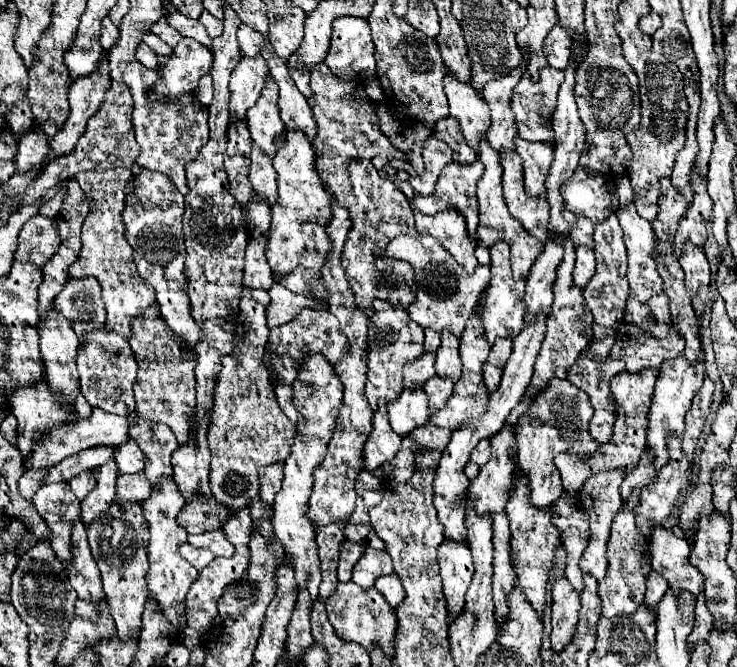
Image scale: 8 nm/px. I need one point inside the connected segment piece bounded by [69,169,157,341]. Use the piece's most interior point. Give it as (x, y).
(106, 255)

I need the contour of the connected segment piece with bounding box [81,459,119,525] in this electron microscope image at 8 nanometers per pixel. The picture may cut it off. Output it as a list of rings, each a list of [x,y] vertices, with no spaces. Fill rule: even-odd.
[[[111,459],[111,463],[105,463],[103,467],[97,469],[97,487],[81,501],[81,521],[93,523],[111,507],[113,497],[115,497],[115,479],[117,479],[117,463]]]

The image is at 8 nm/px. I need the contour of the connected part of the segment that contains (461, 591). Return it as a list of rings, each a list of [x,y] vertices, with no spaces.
[[[445,539],[441,545],[439,545],[439,567],[441,567],[441,577],[443,577],[443,593],[445,593],[445,599],[447,599],[447,609],[451,611],[451,617],[463,613],[463,607],[465,607],[465,599],[463,595],[467,593],[467,587],[471,583],[471,575],[475,571],[473,567],[473,559],[471,559],[471,549],[467,549],[467,541],[463,543],[451,543],[451,539]]]

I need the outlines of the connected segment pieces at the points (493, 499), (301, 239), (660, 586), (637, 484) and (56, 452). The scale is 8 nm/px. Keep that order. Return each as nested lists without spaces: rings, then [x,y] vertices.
[[[507,425],[499,435],[491,435],[491,459],[481,465],[479,475],[469,483],[467,497],[475,501],[477,513],[503,511],[507,505],[515,459],[511,459],[511,447],[515,447],[515,435],[507,431]]]
[[[285,131],[285,139],[287,143],[273,157],[273,167],[279,175],[279,201],[273,207],[271,231],[267,235],[267,263],[275,281],[289,275],[295,267],[319,273],[327,263],[331,247],[331,239],[325,231],[331,221],[331,197],[315,171],[313,147],[303,131]]]
[[[651,571],[651,573],[649,573],[649,577],[647,577],[645,605],[647,605],[647,609],[649,609],[649,611],[653,611],[655,615],[657,615],[657,605],[659,605],[661,597],[667,593],[667,589],[669,589],[667,581],[665,581],[665,579],[663,579],[659,573]]]
[[[643,453],[641,455],[641,461],[639,461],[639,467],[635,471],[627,473],[625,479],[623,479],[623,483],[621,483],[621,499],[623,499],[623,505],[627,505],[627,499],[629,499],[631,491],[641,491],[649,483],[653,483],[655,475],[657,475],[657,471],[651,465],[651,455],[649,453]]]
[[[93,409],[89,419],[83,419],[81,423],[73,423],[73,425],[57,425],[49,431],[49,435],[45,435],[35,447],[33,447],[33,455],[25,461],[25,469],[35,469],[35,467],[49,467],[55,463],[61,463],[65,457],[75,455],[87,447],[93,445],[119,445],[119,443],[127,443],[129,439],[129,419],[127,417],[119,417],[119,415],[111,415],[107,411],[99,411]]]

